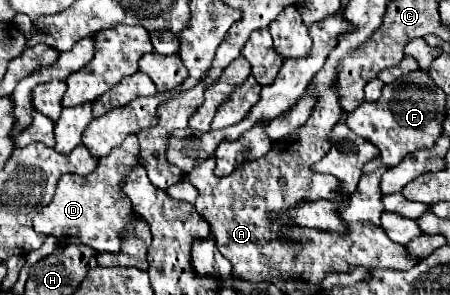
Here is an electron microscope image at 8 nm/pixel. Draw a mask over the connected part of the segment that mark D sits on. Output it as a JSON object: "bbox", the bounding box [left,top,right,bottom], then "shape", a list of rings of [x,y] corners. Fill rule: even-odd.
{"bbox":[34,133,142,253],"shape":[[[132,133],[120,147],[112,149],[104,159],[100,159],[98,167],[90,175],[62,175],[56,185],[54,199],[34,217],[36,231],[58,237],[60,245],[64,245],[66,241],[84,243],[98,253],[120,253],[126,225],[142,219],[132,209],[132,203],[122,189],[122,183],[130,175],[132,167],[142,165],[139,152],[137,136]]]}

